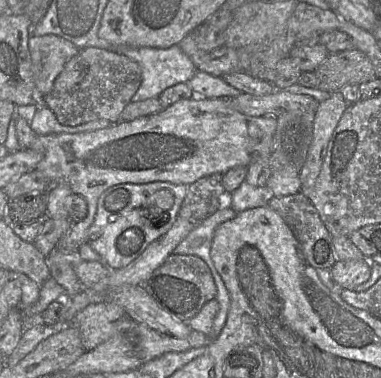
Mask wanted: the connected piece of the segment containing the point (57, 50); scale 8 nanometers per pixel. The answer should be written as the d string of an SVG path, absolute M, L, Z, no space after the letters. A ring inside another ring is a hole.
M53 34L30 35L28 46L34 83L39 92L46 96L66 63L76 56L80 49L69 40Z

